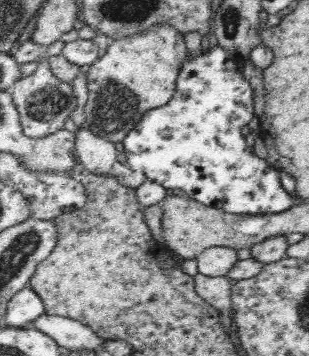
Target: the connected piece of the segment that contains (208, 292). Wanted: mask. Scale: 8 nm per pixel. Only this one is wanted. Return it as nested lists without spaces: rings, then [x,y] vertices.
[[[196,274],[194,277],[195,291],[202,297],[209,305],[218,309],[222,316],[220,320],[224,329],[228,333],[234,332],[234,324],[230,318],[229,312],[231,306],[231,288],[232,284],[226,276],[211,277],[204,274]]]

